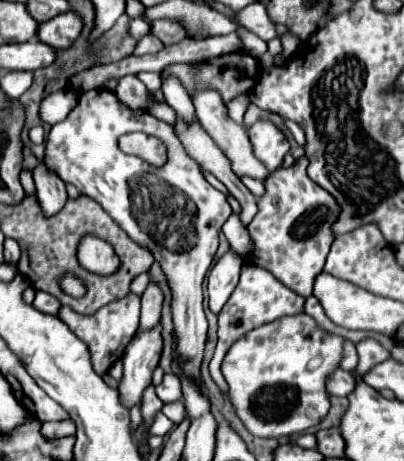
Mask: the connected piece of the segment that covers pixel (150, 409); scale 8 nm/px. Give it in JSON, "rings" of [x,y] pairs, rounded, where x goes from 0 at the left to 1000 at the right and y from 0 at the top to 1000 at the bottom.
{"rings":[[[366,835],[361,848],[356,848],[356,861],[351,861],[351,905],[356,905],[356,918],[361,918],[361,931],[371,926],[376,918],[376,905],[396,892],[406,874],[386,861],[381,852],[381,835]]]}

